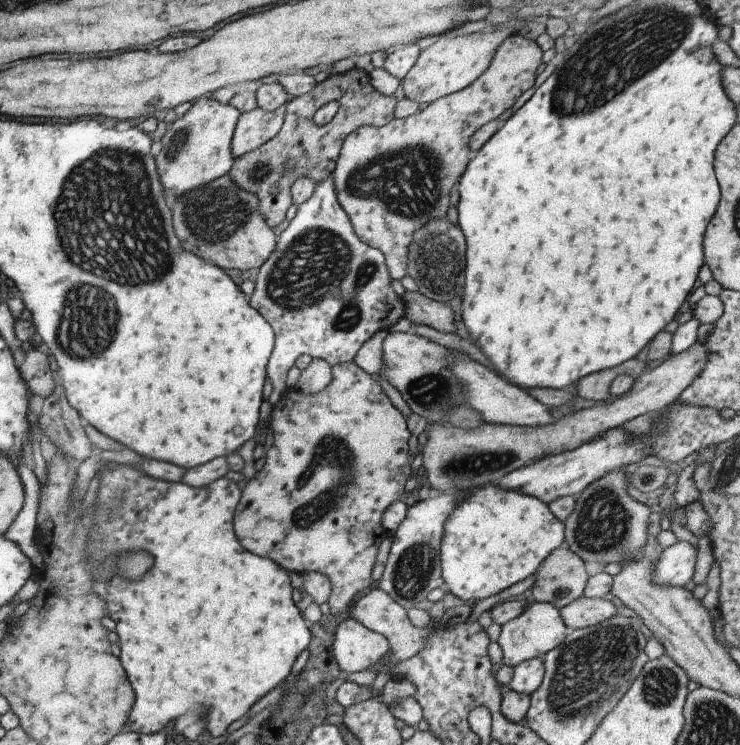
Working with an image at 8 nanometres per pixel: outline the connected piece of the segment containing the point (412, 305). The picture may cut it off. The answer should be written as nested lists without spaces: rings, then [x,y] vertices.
[[[406,291],[402,298],[407,306],[405,318],[410,320],[413,326],[424,324],[434,330],[450,333],[454,333],[456,330],[454,311],[450,304],[429,299],[420,292]]]

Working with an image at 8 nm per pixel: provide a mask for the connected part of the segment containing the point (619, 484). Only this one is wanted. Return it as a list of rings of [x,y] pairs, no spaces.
[[[622,470],[622,471],[614,471],[606,473],[602,478],[595,480],[593,483],[590,483],[584,490],[576,496],[575,499],[575,507],[574,512],[567,518],[565,523],[565,541],[568,543],[568,549],[572,552],[575,552],[580,556],[580,558],[584,562],[600,562],[600,564],[607,564],[609,562],[619,563],[621,564],[621,560],[624,557],[627,557],[627,554],[630,553],[631,557],[633,557],[633,552],[643,547],[643,544],[646,542],[647,539],[647,530],[648,530],[648,523],[649,523],[649,516],[652,514],[650,508],[642,503],[636,502],[633,498],[630,498],[626,492],[626,488],[628,484],[626,483],[625,476],[627,475],[626,472],[629,470]]]

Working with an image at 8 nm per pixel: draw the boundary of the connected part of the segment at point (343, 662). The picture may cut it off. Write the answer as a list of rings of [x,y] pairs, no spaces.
[[[351,617],[342,620],[333,634],[333,655],[343,673],[360,672],[374,666],[389,649],[385,636]]]

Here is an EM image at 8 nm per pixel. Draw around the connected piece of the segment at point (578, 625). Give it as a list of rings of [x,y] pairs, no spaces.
[[[582,596],[569,606],[560,609],[560,616],[570,630],[595,627],[620,613],[619,604],[610,602],[604,597],[587,598]]]

